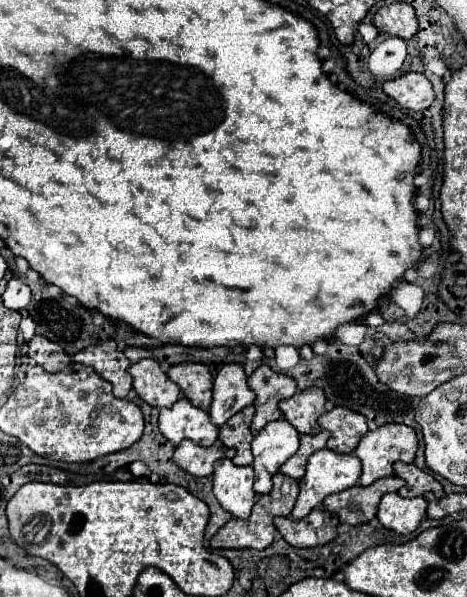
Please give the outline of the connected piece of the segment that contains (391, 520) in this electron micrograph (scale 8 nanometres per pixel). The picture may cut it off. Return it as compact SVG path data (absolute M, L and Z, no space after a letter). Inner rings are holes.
M389 493L379 503L377 519L385 529L391 529L399 535L409 535L419 527L425 511L427 501L423 497L405 499L399 493Z

